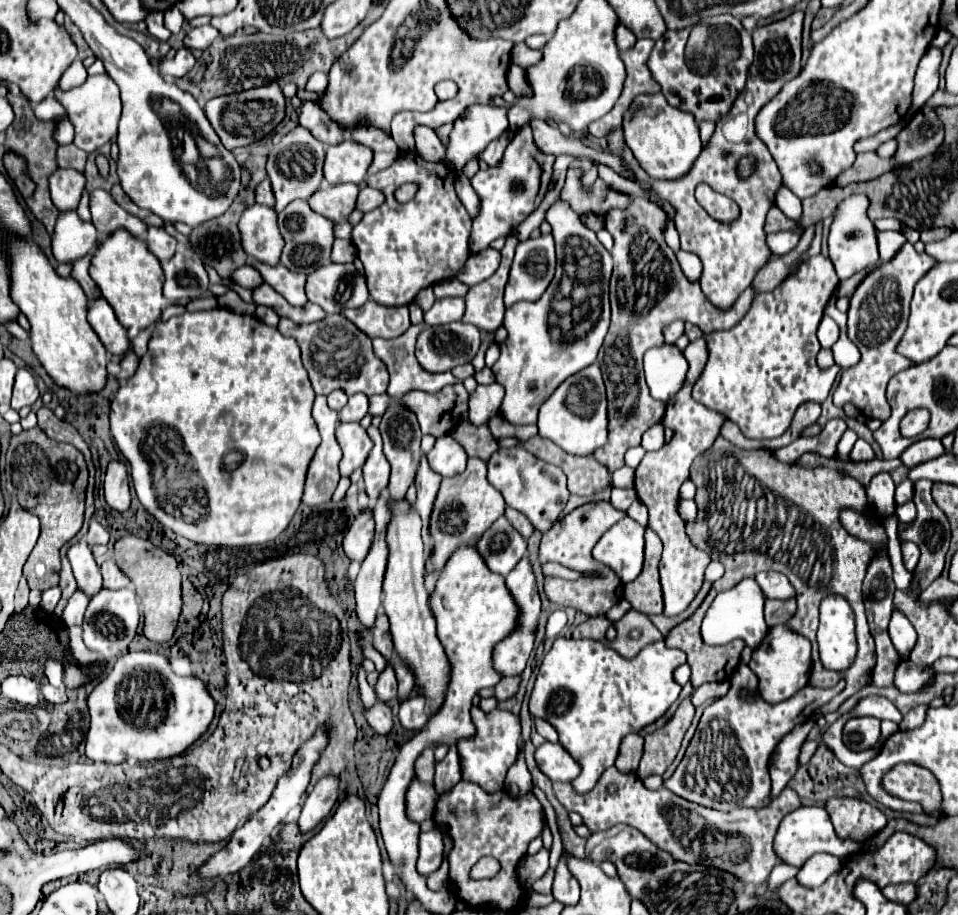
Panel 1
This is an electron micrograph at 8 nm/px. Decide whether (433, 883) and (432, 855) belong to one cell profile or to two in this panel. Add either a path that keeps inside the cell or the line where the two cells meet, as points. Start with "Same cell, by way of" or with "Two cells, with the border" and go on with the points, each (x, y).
Two cells, with the border (427, 877), (429, 875), (432, 875), (433, 873), (436, 873), (436, 870), (440, 869), (440, 866), (443, 864), (444, 856), (446, 855)

